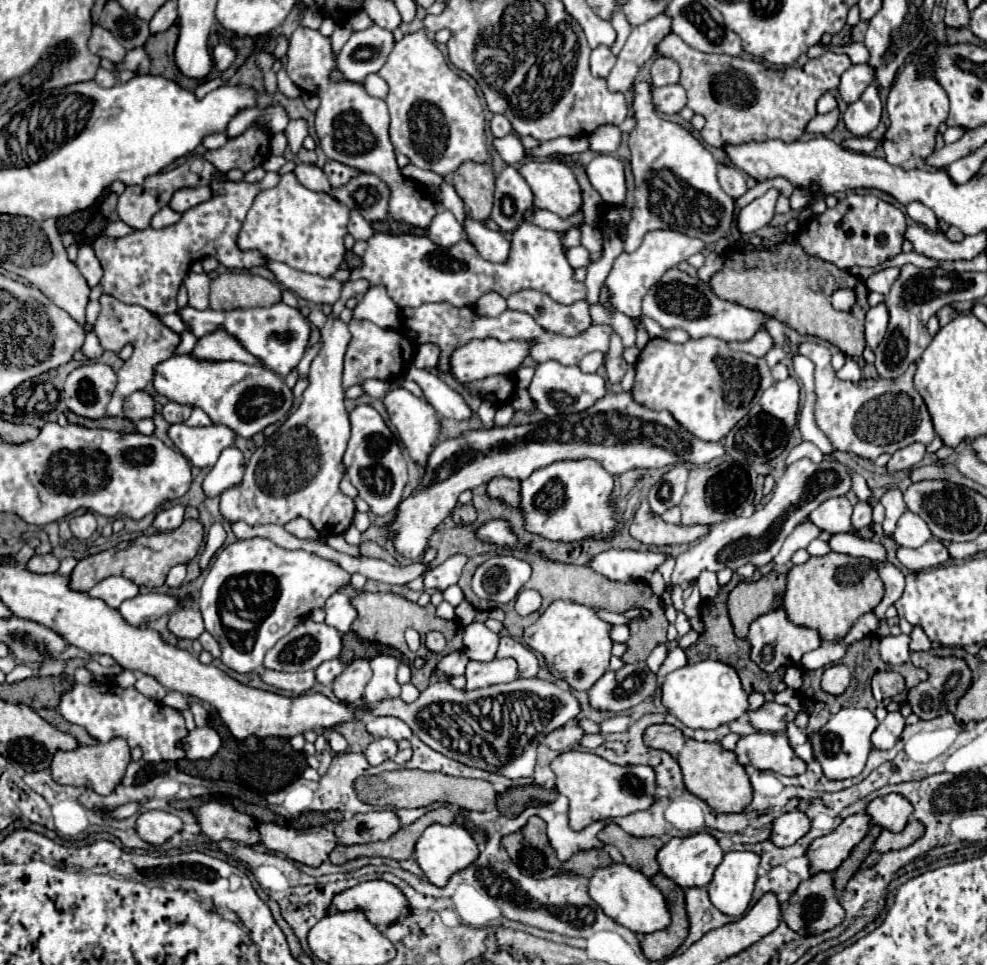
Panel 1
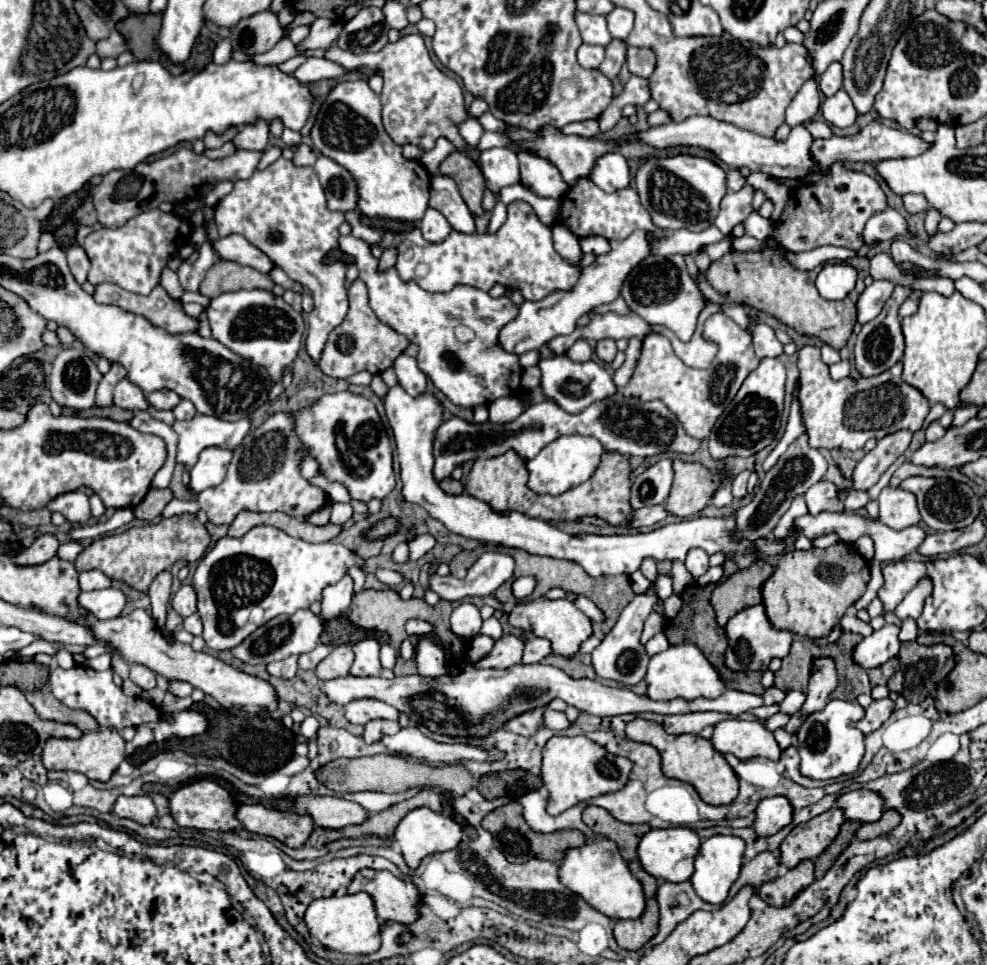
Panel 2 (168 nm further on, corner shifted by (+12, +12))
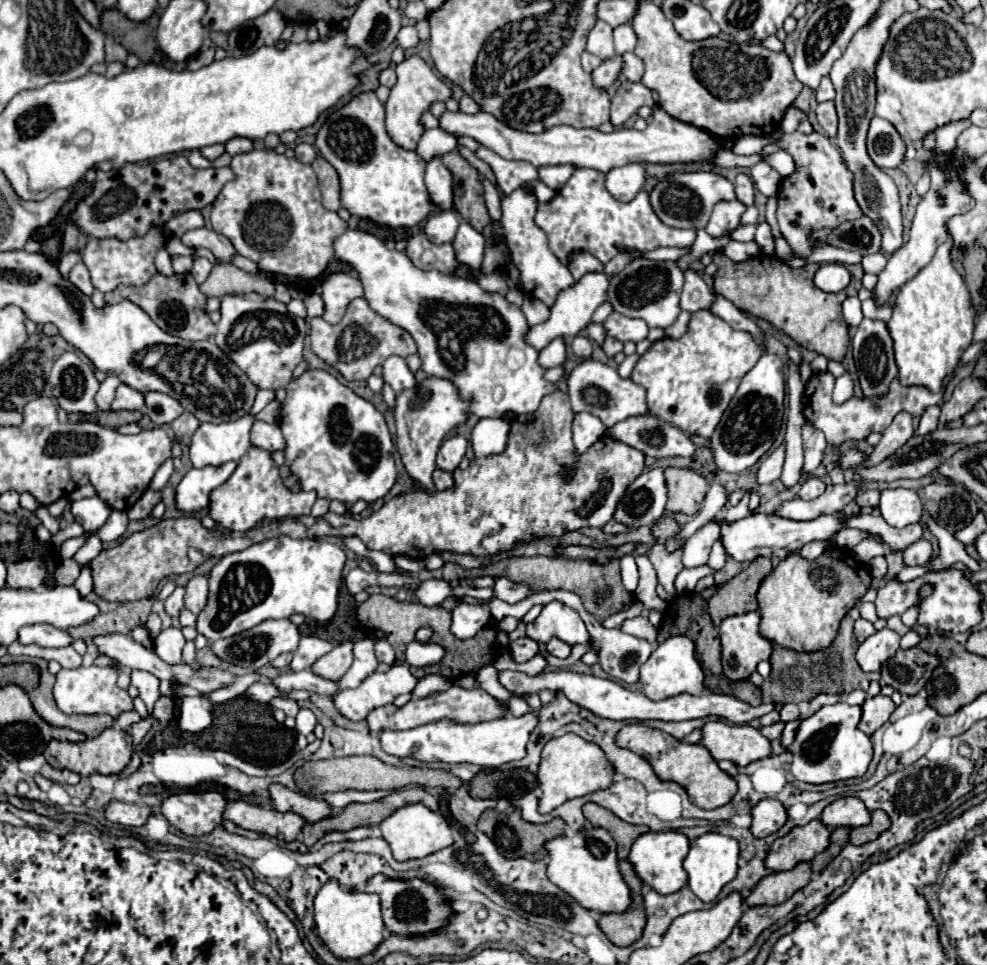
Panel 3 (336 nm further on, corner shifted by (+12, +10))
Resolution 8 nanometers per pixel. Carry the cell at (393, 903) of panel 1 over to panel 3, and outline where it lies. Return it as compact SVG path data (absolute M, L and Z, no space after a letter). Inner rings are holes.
M382 874L374 876L368 886L368 892L376 892L382 900L382 914L384 924L392 934L398 936L426 936L446 926L448 918L452 916L452 906L444 894L438 892L438 888L422 878L412 880L390 880Z

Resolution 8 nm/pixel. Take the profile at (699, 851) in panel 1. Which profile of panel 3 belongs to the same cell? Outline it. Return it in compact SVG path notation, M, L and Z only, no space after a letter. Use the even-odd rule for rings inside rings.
M674 830L646 832L640 838L636 838L636 842L632 844L628 860L632 862L632 866L636 870L636 876L644 884L648 884L658 894L672 894L672 892L678 892L688 882L688 874L682 868L682 862L688 854L688 848L690 848L690 842L680 832L674 832Z

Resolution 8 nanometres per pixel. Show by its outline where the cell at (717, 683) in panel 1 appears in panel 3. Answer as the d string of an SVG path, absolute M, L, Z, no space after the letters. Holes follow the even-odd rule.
M672 636L664 640L652 656L640 666L640 680L638 680L640 690L650 698L650 700L664 700L670 696L678 694L702 694L704 692L704 672L700 668L700 662L696 660L694 652L694 642L688 636Z

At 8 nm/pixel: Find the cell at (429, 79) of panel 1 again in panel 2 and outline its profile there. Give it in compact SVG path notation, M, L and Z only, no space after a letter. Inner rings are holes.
M316 18L310 26L310 34L300 50L322 48L324 58L342 66L344 70L356 70L358 66L368 66L370 70L380 70L384 78L384 88L380 94L382 100L382 122L388 136L396 144L414 144L424 152L432 150L438 138L446 138L454 144L456 150L466 150L466 140L460 136L458 128L468 120L468 110L464 104L464 92L460 84L444 74L430 58L424 38L420 34L404 34L398 42L388 42L380 52L352 54L344 52L338 46L338 22L328 18Z

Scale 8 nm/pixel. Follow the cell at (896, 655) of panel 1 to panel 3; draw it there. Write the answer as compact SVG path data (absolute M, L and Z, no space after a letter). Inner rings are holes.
M884 628L860 644L856 660L864 672L878 672L880 666L888 658L892 658L898 648L900 648L900 634L896 634L890 628Z

